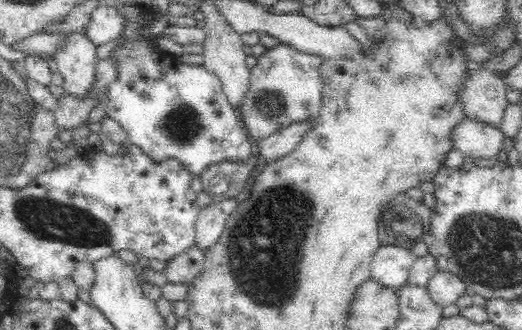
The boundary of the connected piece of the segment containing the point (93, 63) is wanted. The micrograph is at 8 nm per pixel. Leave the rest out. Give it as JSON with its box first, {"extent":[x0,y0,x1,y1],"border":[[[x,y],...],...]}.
{"extent":[54,32,98,103],"border":[[[72,32],[70,45],[54,57],[67,94],[84,103],[93,94],[98,79],[98,46],[90,36]]]}

